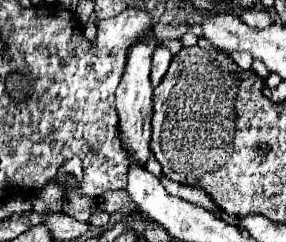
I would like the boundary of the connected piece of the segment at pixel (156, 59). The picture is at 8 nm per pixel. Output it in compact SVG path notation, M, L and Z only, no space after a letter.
M156 48L154 50L154 56L152 56L152 74L150 74L150 82L152 86L156 88L160 84L160 80L164 78L166 70L168 70L168 64L172 60L172 52L168 48Z

